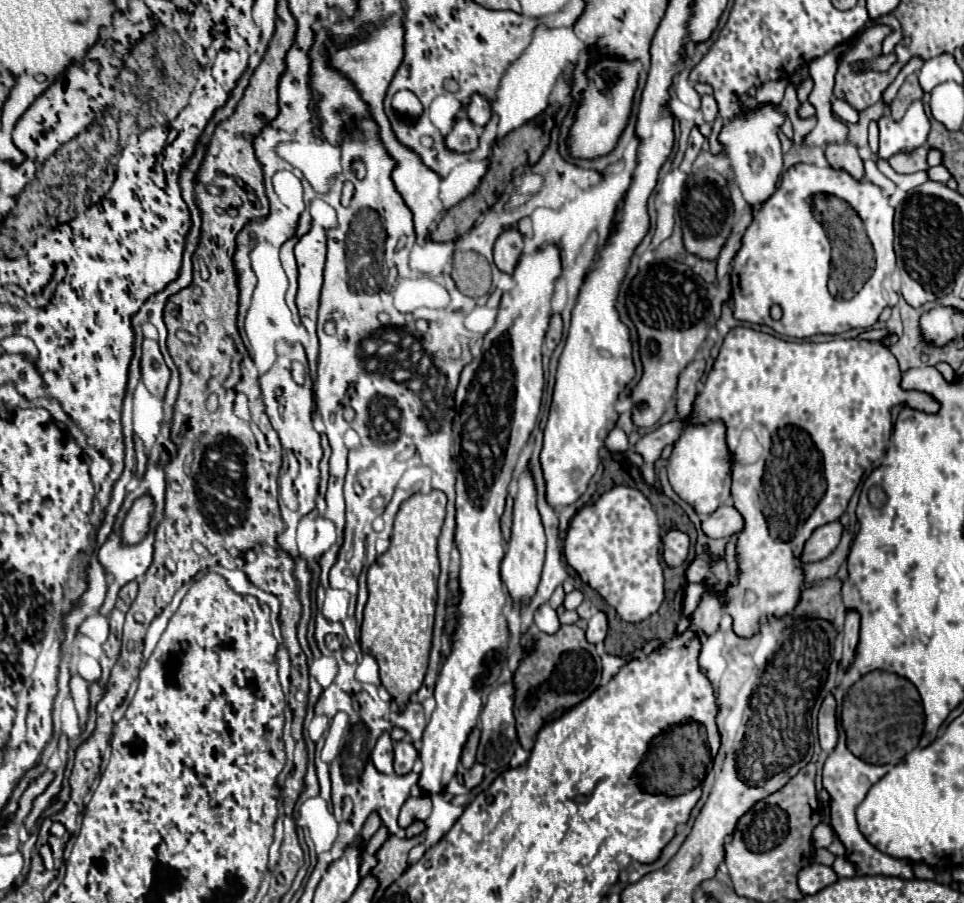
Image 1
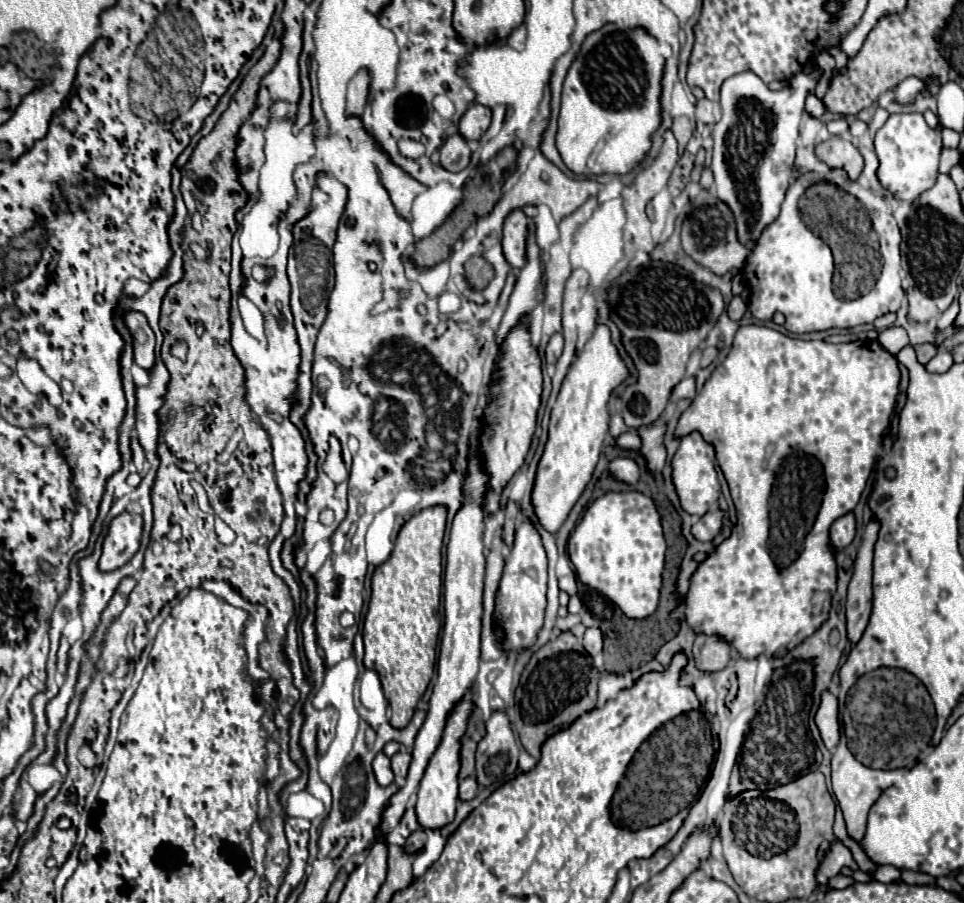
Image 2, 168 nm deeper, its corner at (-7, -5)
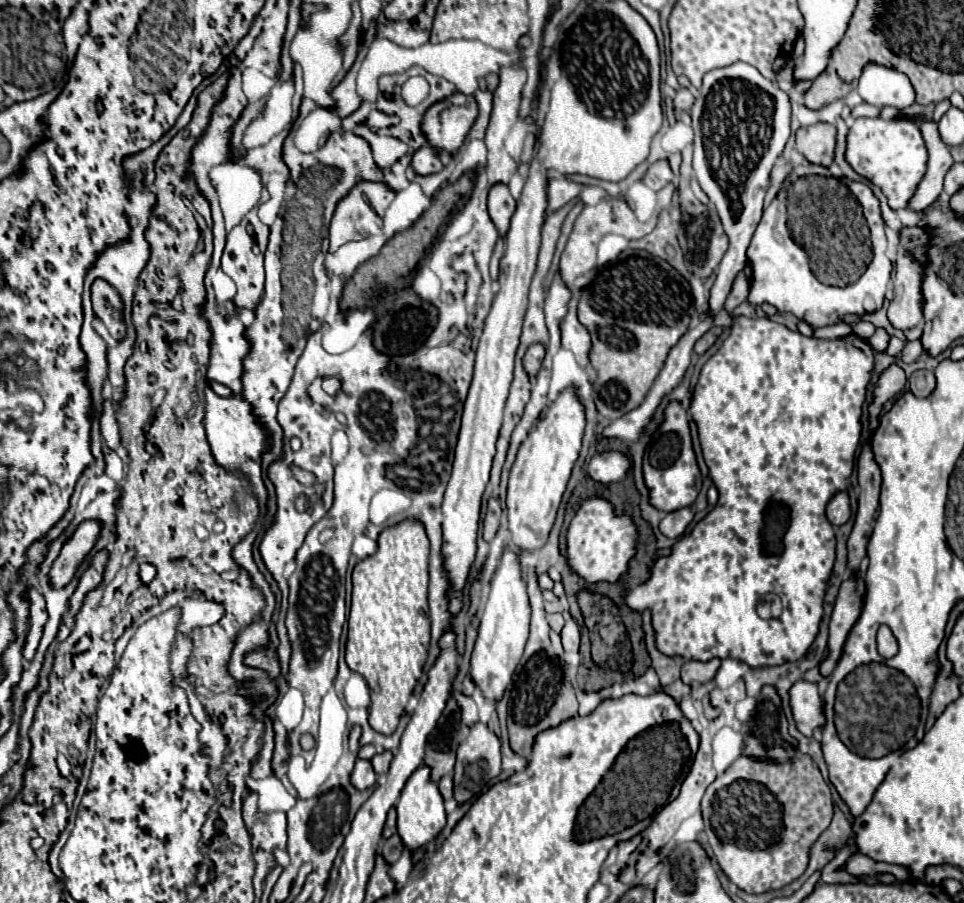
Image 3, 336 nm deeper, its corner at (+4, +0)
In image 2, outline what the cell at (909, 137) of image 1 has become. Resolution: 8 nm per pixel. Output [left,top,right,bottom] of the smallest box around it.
[874,113,942,201]

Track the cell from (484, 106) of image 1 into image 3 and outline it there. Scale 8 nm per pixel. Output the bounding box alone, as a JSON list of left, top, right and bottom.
[423,94,477,154]

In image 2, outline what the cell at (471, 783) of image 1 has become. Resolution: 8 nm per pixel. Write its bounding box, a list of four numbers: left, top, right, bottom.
[460,777,478,801]

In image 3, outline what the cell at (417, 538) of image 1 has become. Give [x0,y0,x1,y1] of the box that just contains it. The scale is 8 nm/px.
[345,520,430,734]

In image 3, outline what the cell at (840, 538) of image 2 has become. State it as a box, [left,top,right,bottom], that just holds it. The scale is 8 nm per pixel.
[827,490,851,526]

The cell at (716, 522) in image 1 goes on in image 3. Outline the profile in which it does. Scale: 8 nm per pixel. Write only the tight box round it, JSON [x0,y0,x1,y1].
[659,508,693,538]

